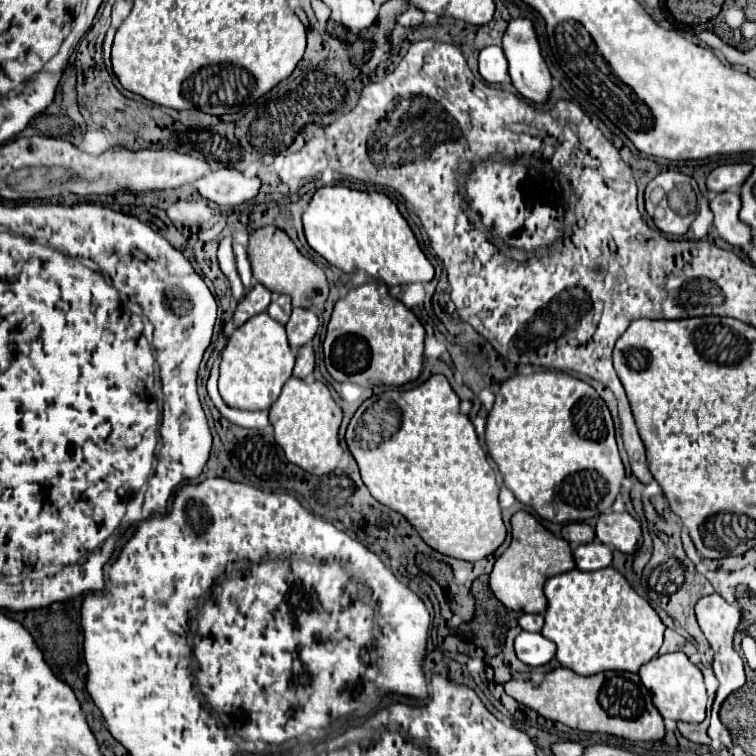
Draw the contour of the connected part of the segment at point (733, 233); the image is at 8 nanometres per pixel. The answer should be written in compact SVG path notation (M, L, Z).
M732 191L718 193L716 197L710 199L710 211L714 213L714 227L720 239L724 239L734 247L748 249L752 239L752 229L748 229L748 225L744 225L738 219L738 211L740 211L738 193Z

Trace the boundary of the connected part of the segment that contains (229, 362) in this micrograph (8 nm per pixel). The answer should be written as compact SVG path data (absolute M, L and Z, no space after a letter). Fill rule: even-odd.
M268 313L256 315L232 333L222 351L218 379L220 395L236 409L270 409L282 391L282 385L292 375L292 367L294 351L288 345L284 325L274 321Z

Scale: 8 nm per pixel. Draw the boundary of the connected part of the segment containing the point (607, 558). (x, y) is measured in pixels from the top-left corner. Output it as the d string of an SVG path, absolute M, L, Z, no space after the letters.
M594 539L592 543L574 549L574 561L580 571L598 571L612 565L612 549Z

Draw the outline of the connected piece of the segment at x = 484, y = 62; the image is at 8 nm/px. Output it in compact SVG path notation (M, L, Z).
M484 47L478 55L478 67L482 79L490 85L502 85L508 81L508 61L502 47Z

